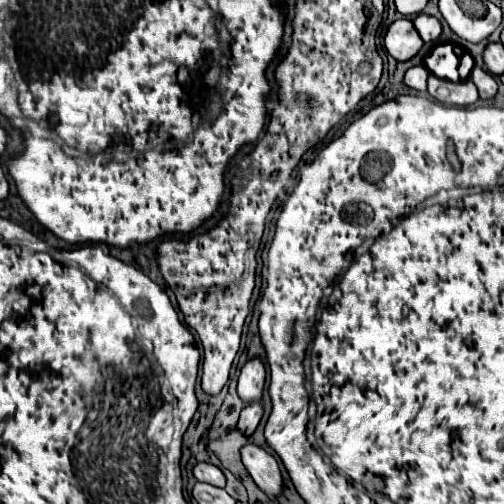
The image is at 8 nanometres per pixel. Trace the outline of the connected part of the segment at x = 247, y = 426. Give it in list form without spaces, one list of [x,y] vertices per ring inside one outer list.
[[[253,401],[253,403],[247,403],[241,411],[241,417],[239,417],[239,429],[245,433],[245,435],[251,435],[255,431],[255,427],[259,425],[263,417],[263,405],[261,401]]]

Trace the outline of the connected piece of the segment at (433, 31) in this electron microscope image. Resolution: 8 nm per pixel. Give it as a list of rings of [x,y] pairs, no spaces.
[[[419,13],[419,15],[413,19],[413,25],[415,25],[417,33],[421,35],[421,39],[423,39],[425,43],[435,41],[435,39],[441,35],[441,23],[439,23],[439,19],[435,19],[435,17],[431,17],[431,15]]]

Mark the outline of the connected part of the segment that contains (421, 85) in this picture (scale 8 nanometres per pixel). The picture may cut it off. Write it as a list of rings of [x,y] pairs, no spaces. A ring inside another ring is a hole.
[[[415,65],[415,67],[407,69],[405,85],[419,91],[419,93],[425,93],[427,91],[427,77],[429,77],[429,71],[423,65]]]

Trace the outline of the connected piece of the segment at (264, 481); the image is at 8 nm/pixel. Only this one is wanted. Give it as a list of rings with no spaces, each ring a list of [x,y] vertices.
[[[245,443],[241,447],[241,461],[249,471],[251,479],[269,495],[281,493],[281,471],[271,453],[255,443]]]

